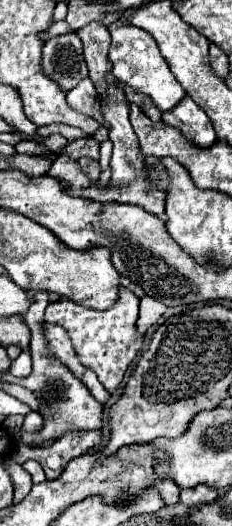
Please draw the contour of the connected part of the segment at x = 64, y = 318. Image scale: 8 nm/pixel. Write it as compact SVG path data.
M122 289L118 301L106 311L88 309L84 305L72 303L70 299L60 297L58 301L48 303L44 319L46 319L46 323L62 325L68 331L80 361L86 367L94 369L98 379L102 381L102 385L112 393L120 385L126 369L136 359L136 355L138 355L140 347L142 347L142 335L136 331L138 303L140 303L138 297L128 289Z

